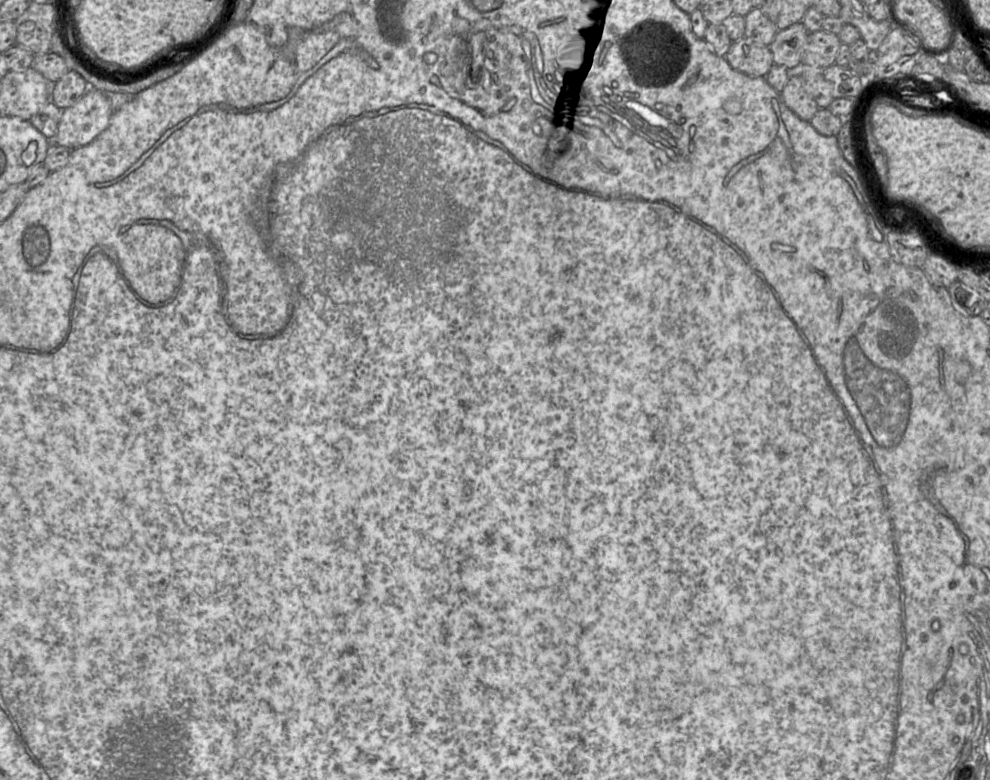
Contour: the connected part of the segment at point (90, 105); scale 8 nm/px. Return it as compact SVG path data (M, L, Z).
M89 88L76 104L64 110L54 143L69 150L86 146L107 129L112 116L107 94Z

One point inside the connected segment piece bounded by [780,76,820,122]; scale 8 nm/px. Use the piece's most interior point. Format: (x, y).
(794, 95)

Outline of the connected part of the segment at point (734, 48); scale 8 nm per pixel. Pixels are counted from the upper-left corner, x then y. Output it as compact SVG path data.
M745 38L733 41L724 57L733 69L749 76L766 76L775 65L769 46Z

